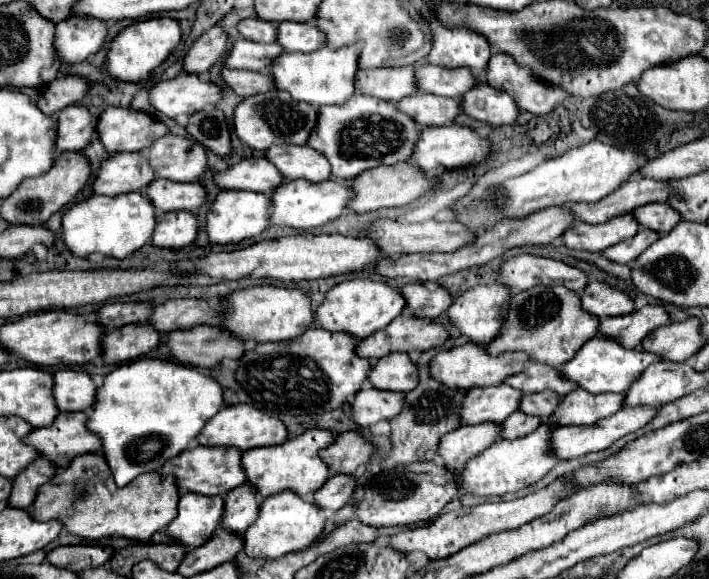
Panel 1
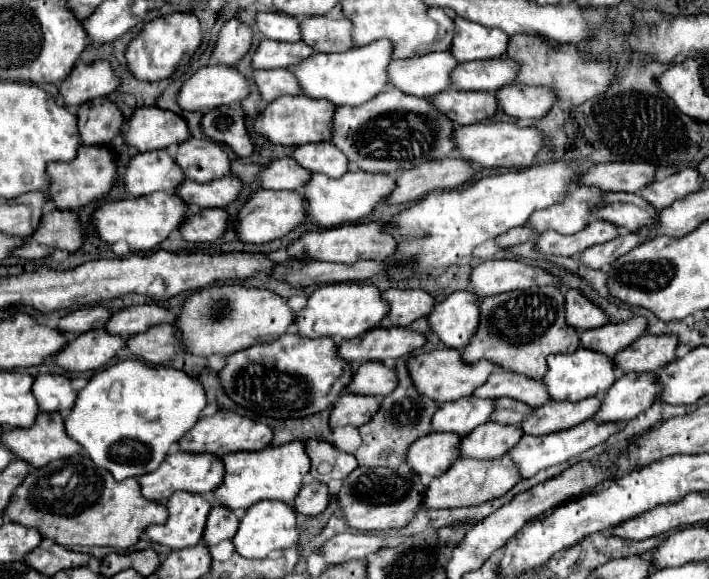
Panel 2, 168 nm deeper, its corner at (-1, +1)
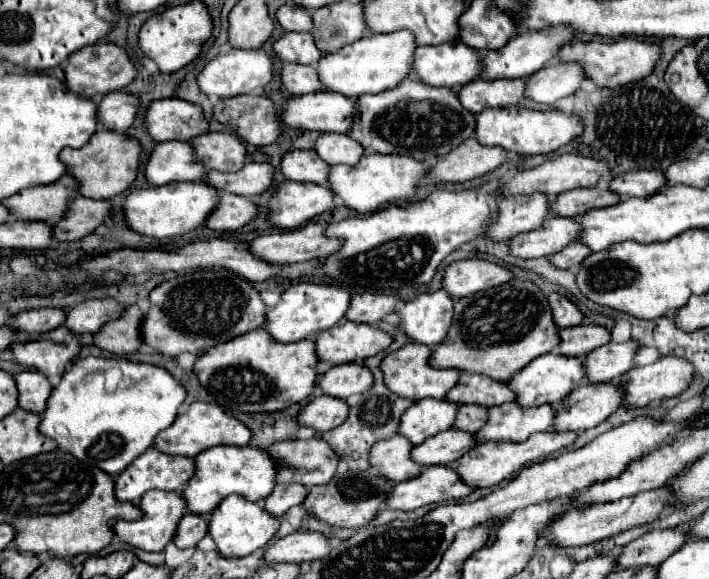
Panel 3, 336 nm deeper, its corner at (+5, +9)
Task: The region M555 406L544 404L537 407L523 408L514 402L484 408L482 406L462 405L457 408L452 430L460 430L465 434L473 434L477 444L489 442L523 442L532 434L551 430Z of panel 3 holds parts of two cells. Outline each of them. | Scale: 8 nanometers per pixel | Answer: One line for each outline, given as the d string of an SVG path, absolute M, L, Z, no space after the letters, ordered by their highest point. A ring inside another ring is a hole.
M514 402L488 408L485 425L473 438L477 444L489 442L523 442L532 434L551 430L555 406L544 404L523 408Z
M462 405L457 408L454 416L452 430L460 430L465 434L475 434L476 431L485 425L488 416L488 408L482 406Z

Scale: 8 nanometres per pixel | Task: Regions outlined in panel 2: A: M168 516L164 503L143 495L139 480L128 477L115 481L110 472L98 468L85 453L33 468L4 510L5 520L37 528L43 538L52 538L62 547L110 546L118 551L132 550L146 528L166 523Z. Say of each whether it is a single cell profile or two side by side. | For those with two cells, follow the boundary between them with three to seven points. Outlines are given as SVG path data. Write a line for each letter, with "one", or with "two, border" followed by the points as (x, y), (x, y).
A: one

